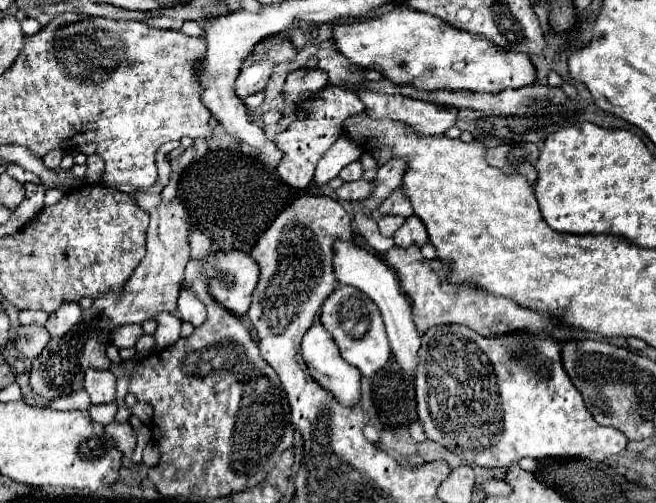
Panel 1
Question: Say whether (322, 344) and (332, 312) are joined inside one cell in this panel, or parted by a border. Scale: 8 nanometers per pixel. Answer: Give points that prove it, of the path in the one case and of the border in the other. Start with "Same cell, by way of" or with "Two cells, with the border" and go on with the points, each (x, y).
Two cells, with the border (318, 319), (323, 328), (332, 336), (343, 360), (358, 368), (362, 376)

